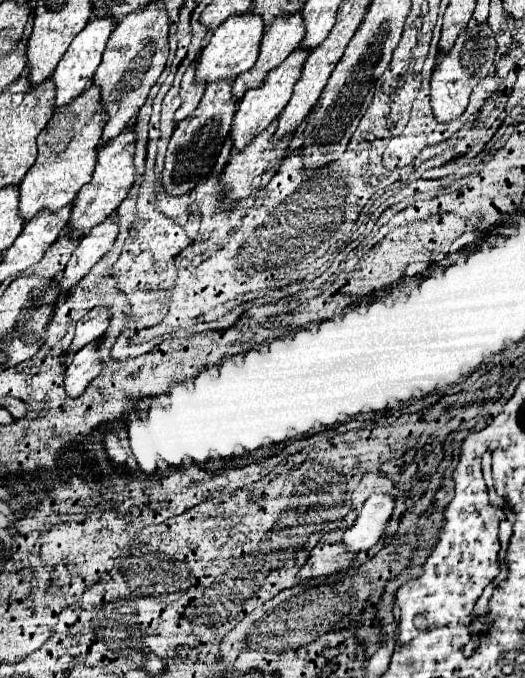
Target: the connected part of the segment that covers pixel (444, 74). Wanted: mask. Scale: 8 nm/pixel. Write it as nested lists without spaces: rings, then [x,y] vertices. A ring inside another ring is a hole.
[[[479,23],[463,29],[451,47],[451,51],[441,57],[437,63],[433,77],[431,77],[431,107],[435,113],[435,119],[439,121],[451,121],[459,117],[469,103],[469,95],[473,87],[489,73],[489,67],[493,65],[493,57],[497,51],[495,35],[489,27],[489,23]]]

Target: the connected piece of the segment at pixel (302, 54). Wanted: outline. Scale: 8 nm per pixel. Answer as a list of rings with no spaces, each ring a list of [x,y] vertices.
[[[297,47],[277,69],[273,69],[267,79],[263,81],[261,87],[249,89],[243,99],[239,101],[239,109],[235,113],[233,119],[233,127],[231,127],[231,137],[233,137],[233,149],[245,147],[251,139],[255,139],[255,135],[259,135],[259,131],[267,129],[267,125],[285,109],[285,105],[289,103],[291,95],[293,95],[293,85],[297,83],[297,79],[301,77],[301,69],[305,65],[309,51],[303,47]]]

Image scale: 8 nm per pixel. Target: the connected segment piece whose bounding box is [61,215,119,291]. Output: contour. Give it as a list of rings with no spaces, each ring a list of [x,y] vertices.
[[[111,215],[103,223],[95,225],[79,241],[77,249],[73,251],[73,255],[65,267],[65,275],[61,279],[63,291],[69,291],[71,287],[75,287],[91,271],[91,267],[113,247],[117,233],[119,233],[119,223]]]

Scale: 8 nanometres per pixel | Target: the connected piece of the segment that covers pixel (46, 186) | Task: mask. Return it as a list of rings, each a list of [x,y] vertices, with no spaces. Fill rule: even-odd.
[[[97,85],[87,87],[87,91],[71,99],[65,107],[59,107],[49,119],[47,127],[39,133],[37,161],[19,185],[19,211],[25,219],[33,219],[43,209],[57,211],[63,205],[69,205],[79,193],[79,189],[93,177],[103,127],[109,119],[99,93],[101,91]]]

